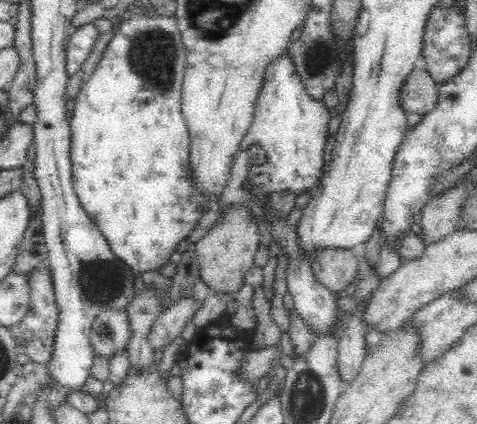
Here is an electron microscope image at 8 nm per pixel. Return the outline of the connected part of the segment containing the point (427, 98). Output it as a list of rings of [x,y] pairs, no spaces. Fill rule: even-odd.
[[[420,59],[404,82],[400,105],[407,114],[426,115],[436,107],[438,94],[439,85],[430,77],[424,61]]]

